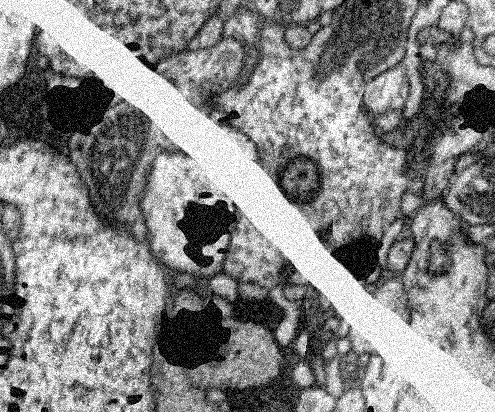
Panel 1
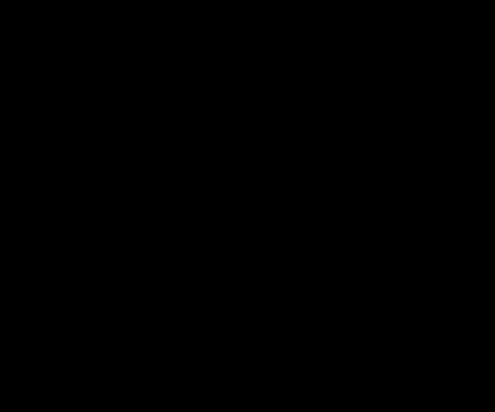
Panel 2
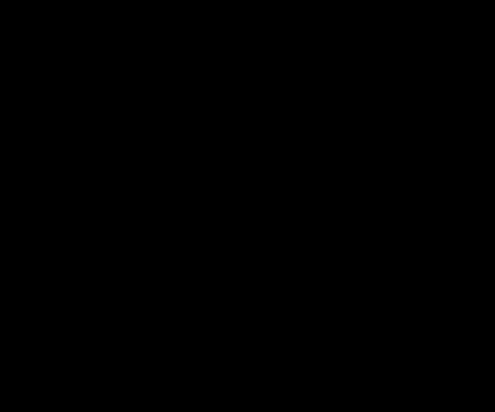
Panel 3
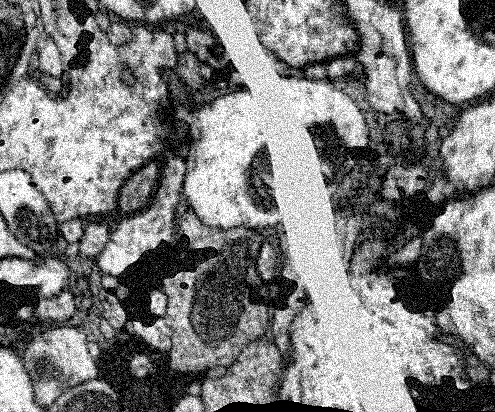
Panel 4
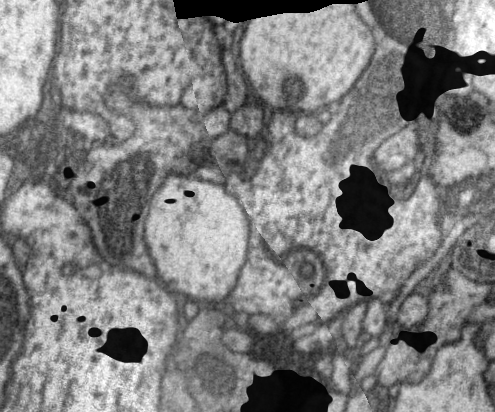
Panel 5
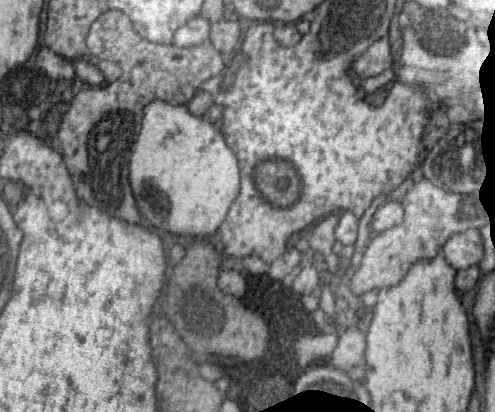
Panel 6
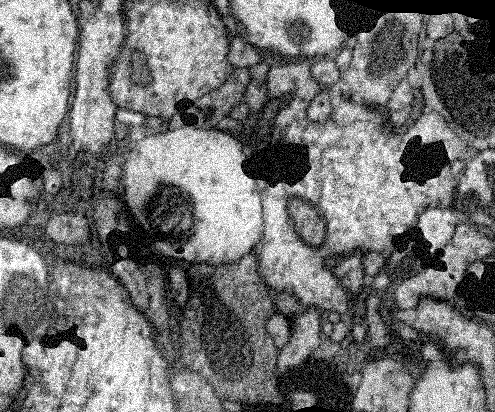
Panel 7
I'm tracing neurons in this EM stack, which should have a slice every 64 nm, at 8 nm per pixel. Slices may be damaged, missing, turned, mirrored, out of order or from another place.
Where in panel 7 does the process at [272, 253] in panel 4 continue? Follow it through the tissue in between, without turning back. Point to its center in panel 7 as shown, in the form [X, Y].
[179, 288]

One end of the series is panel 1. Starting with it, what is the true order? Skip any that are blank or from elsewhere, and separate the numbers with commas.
1, 5, 6, 7, 4

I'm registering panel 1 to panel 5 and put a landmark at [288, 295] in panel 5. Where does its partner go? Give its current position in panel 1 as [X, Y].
[278, 260]

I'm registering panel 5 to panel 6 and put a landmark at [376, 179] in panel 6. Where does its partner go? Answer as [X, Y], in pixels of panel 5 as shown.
[402, 267]

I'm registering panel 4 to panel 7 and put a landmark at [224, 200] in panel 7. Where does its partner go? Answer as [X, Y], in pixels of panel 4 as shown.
[222, 166]

